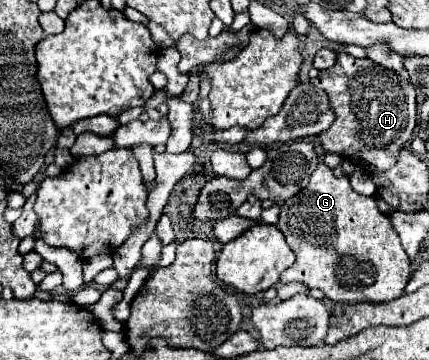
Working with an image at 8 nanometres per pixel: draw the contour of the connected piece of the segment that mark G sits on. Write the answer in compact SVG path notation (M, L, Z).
M320 162L308 186L282 204L278 228L296 254L296 262L282 272L280 282L306 282L338 304L390 302L404 294L410 262L390 216L382 214L370 196L354 192L346 176L336 178L326 164Z

